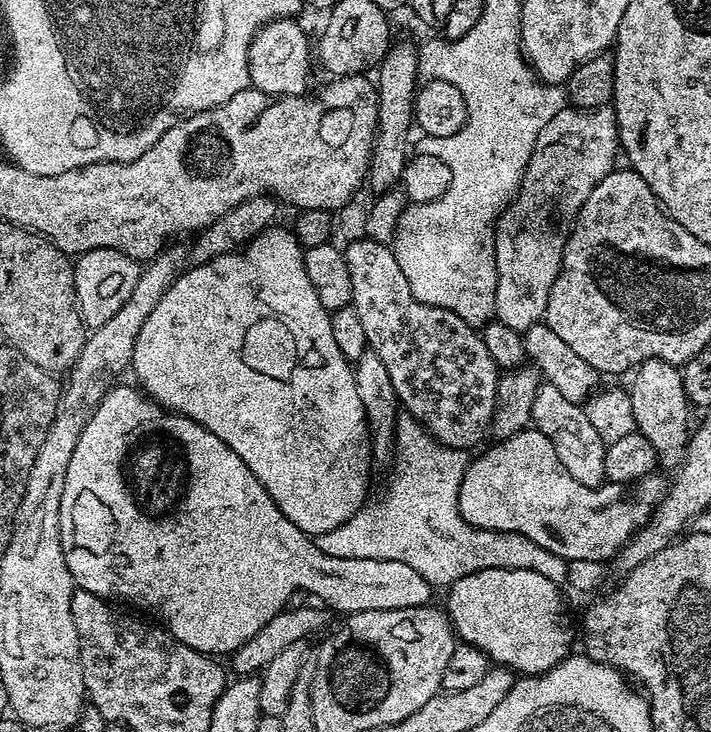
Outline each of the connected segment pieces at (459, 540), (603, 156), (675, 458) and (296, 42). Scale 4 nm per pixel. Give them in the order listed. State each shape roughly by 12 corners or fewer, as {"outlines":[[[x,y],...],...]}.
{"outlines":[[[397,415],[388,493],[315,537],[433,586],[545,550],[459,512],[470,463]],[[554,114],[496,222],[496,311],[543,321],[564,243],[613,171],[616,114]],[[643,360],[631,373],[636,427],[669,470],[688,447],[681,369]],[[292,18],[271,20],[248,47],[251,87],[309,91],[310,40]]]}

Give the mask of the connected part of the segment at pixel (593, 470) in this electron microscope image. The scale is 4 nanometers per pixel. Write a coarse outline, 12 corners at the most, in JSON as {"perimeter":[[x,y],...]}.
{"perimeter":[[541,383],[531,423],[575,481],[605,483],[606,445],[581,405]]}

